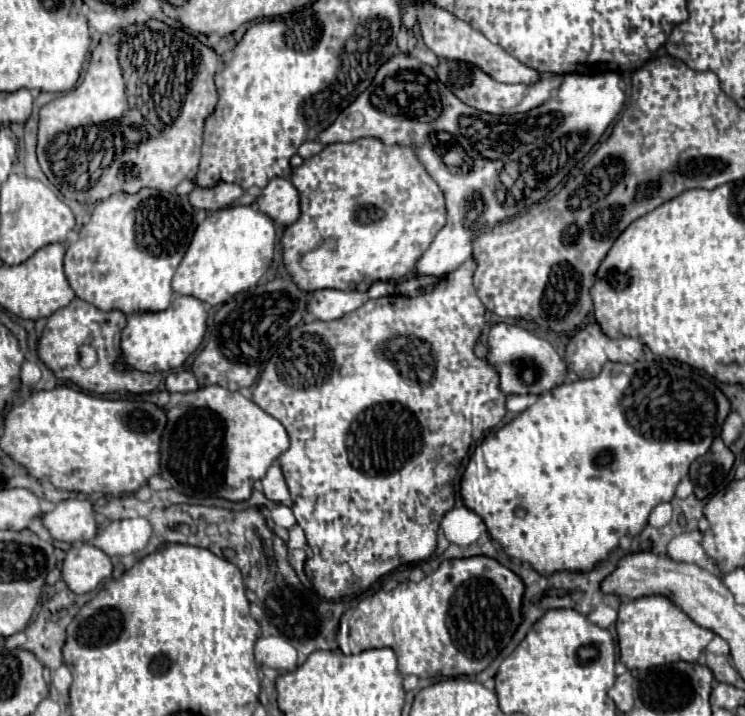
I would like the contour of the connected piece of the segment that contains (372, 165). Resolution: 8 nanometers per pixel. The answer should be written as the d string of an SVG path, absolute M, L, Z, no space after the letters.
M358 139L358 141L352 141L352 143L332 143L332 145L326 145L326 149L322 149L322 153L304 159L304 163L292 171L292 183L300 193L300 211L302 213L300 213L300 219L296 223L286 227L280 243L282 243L282 249L284 249L282 251L284 267L290 273L292 281L302 291L318 291L320 287L336 287L340 291L352 291L352 287L356 287L356 291L364 291L364 287L372 287L372 283L376 283L376 279L400 281L408 275L416 275L416 263L420 261L420 255L424 255L424 251L430 247L436 233L446 223L444 195L442 195L440 187L434 183L434 179L426 173L422 163L416 159L416 155L410 147L384 145L378 139Z

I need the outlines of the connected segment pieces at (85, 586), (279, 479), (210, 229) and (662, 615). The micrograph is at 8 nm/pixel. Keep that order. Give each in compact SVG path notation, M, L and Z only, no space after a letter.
M74 543L62 563L62 579L74 593L88 593L110 575L110 557L90 543Z
M274 463L266 477L260 481L260 489L262 493L270 499L270 501L276 501L276 503L284 503L284 505L292 505L292 499L290 499L290 491L288 491L288 485L284 481L284 475L280 471L280 465Z
M256 202L216 211L198 225L192 243L172 279L172 291L192 295L208 305L224 305L232 295L256 287L266 271L266 265L272 261L274 239L274 223L268 215L258 211Z
M662 595L640 597L624 601L616 623L620 661L628 669L650 669L656 665L668 665L676 661L696 663L700 653L712 641L714 633L696 625L684 611L680 611L670 599Z

